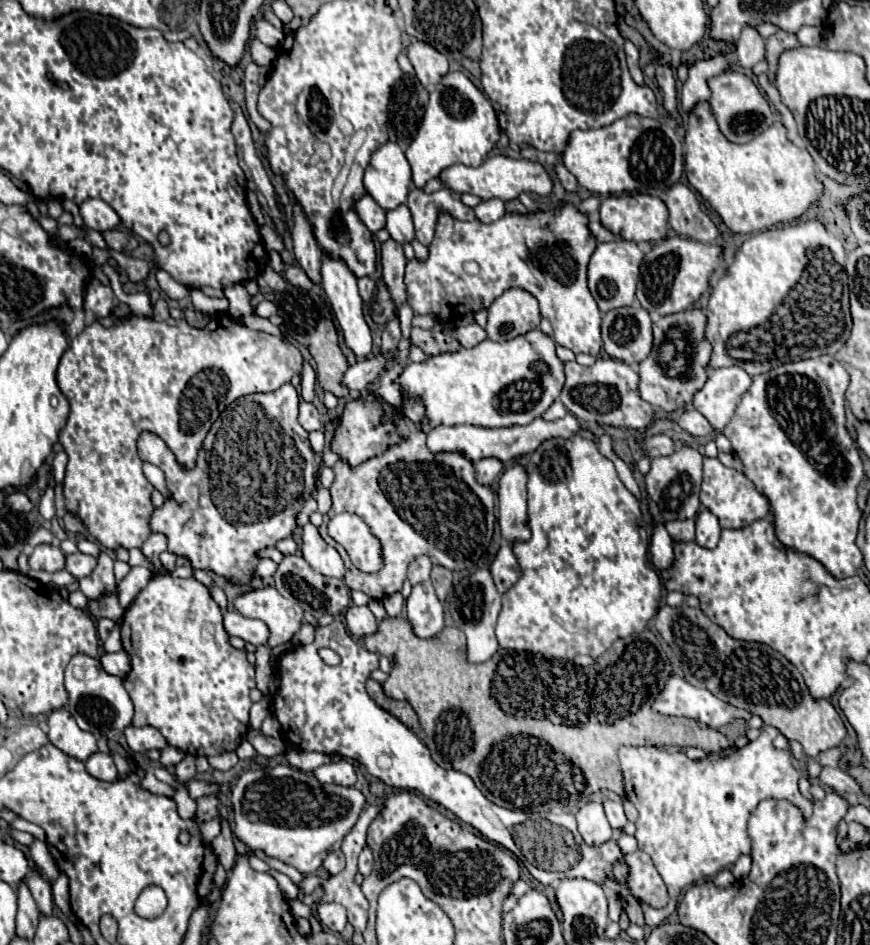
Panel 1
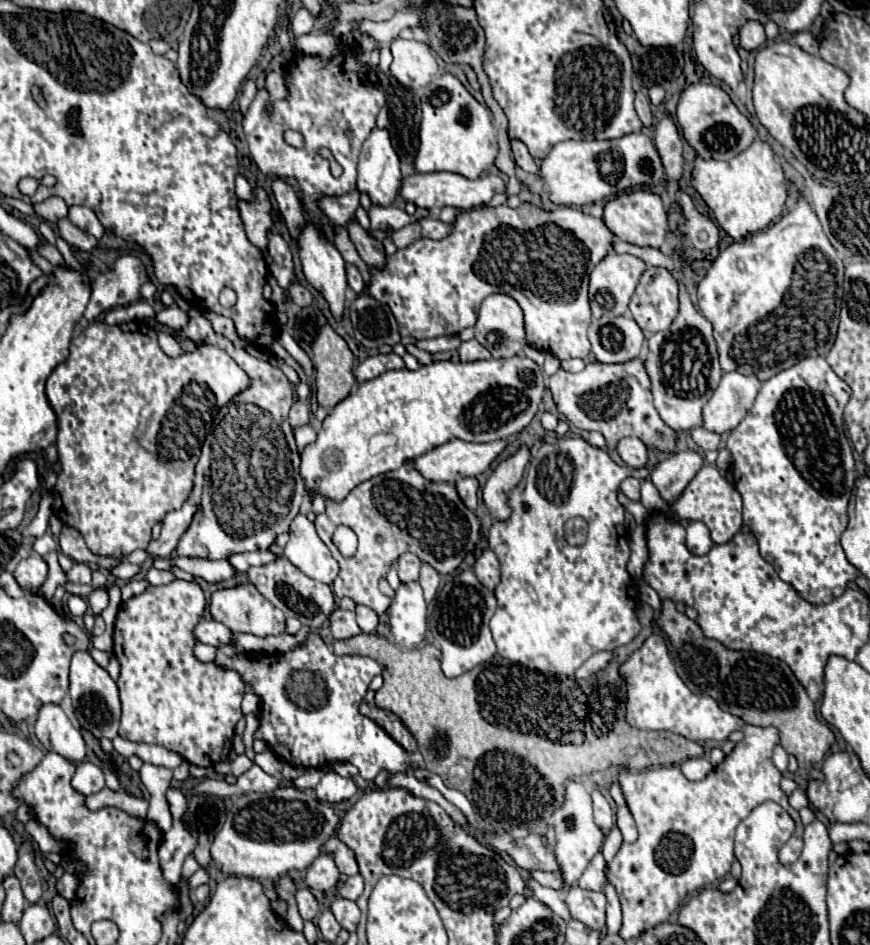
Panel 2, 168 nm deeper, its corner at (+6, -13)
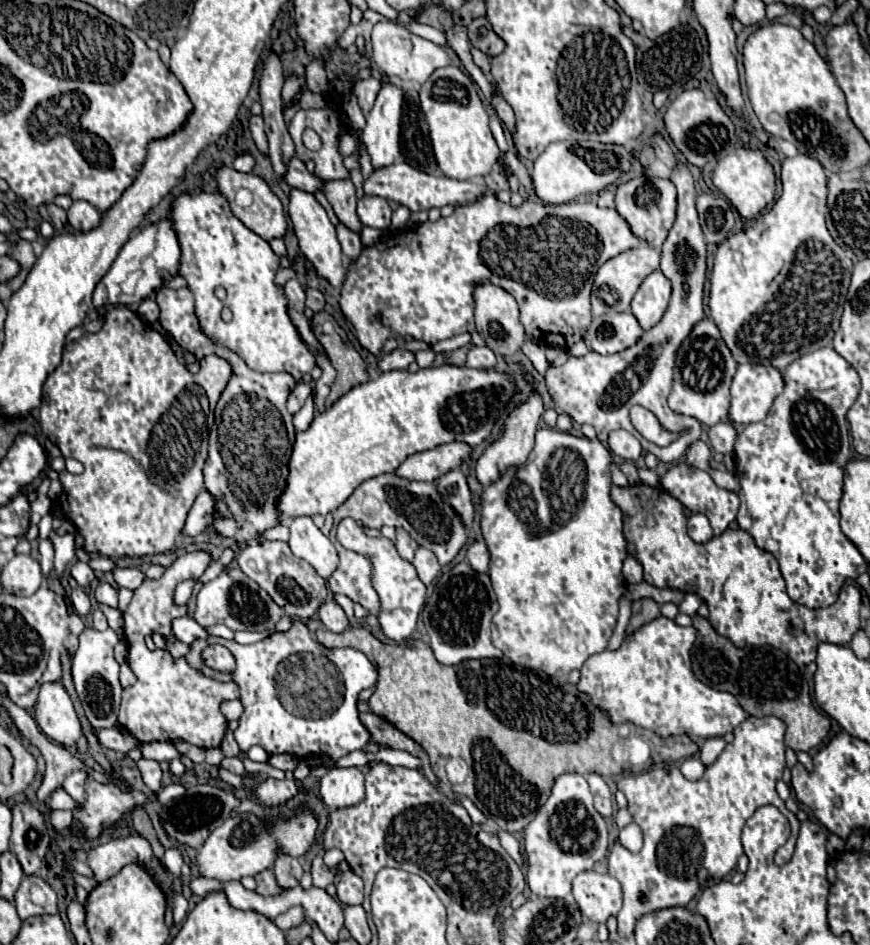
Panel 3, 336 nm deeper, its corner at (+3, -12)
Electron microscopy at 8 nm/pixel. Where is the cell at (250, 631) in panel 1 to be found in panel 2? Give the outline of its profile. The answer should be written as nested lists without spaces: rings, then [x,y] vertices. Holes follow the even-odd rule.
[[[200,619],[198,625],[194,627],[194,637],[198,643],[206,643],[214,647],[218,643],[232,643],[232,633],[228,631],[228,627],[212,619]]]

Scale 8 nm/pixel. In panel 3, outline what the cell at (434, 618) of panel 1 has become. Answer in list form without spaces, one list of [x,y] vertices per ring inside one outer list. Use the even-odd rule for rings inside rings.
[[[343,518],[337,526],[337,540],[343,548],[365,554],[373,560],[373,586],[381,598],[381,612],[379,612],[379,624],[387,638],[401,642],[411,638],[411,634],[417,630],[417,618],[425,606],[425,584],[417,578],[417,570],[413,564],[405,562],[397,550],[395,544],[387,538],[369,538],[361,532],[357,522],[353,518]]]

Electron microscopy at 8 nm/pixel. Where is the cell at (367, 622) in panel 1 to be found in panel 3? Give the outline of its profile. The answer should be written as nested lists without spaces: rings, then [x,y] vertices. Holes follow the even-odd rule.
[[[329,600],[319,608],[319,618],[325,624],[325,628],[331,632],[345,632],[351,626],[347,614],[335,600]]]

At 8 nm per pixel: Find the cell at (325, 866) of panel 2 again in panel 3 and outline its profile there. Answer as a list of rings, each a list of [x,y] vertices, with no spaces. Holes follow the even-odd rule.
[[[317,858],[313,860],[313,868],[311,868],[311,876],[313,876],[313,886],[317,888],[327,888],[329,884],[333,884],[335,876],[329,868],[323,868],[323,862]]]

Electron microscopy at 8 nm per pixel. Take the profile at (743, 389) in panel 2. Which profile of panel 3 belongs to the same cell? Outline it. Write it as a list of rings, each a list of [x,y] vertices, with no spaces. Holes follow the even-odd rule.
[[[741,364],[731,382],[731,424],[761,422],[773,398],[783,390],[783,376],[773,366],[763,364]]]

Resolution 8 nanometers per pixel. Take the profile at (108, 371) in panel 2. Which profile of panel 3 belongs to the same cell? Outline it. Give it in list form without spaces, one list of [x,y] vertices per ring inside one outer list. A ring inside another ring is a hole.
[[[115,306],[105,314],[105,326],[97,332],[97,334],[83,334],[79,340],[67,342],[63,348],[63,364],[59,364],[55,368],[55,372],[49,374],[47,378],[47,394],[45,394],[45,386],[43,386],[43,406],[41,406],[41,430],[47,434],[47,438],[59,446],[63,458],[75,458],[83,464],[83,474],[69,474],[67,470],[59,472],[59,480],[63,486],[63,492],[67,496],[69,502],[69,520],[75,524],[75,528],[79,530],[79,534],[83,536],[83,550],[89,554],[99,554],[99,556],[109,556],[109,558],[137,558],[137,556],[153,556],[153,554],[163,554],[169,552],[175,546],[175,540],[181,534],[181,528],[185,524],[187,512],[191,508],[193,498],[203,490],[203,464],[207,460],[207,438],[209,438],[209,428],[213,426],[213,410],[215,404],[221,396],[221,392],[225,390],[229,378],[233,376],[233,366],[229,366],[229,362],[225,358],[219,358],[214,354],[205,356],[199,360],[199,372],[191,374],[183,364],[179,364],[175,360],[175,354],[169,346],[169,342],[153,328],[149,328],[145,322],[141,322],[141,318],[131,312],[127,306]]]

